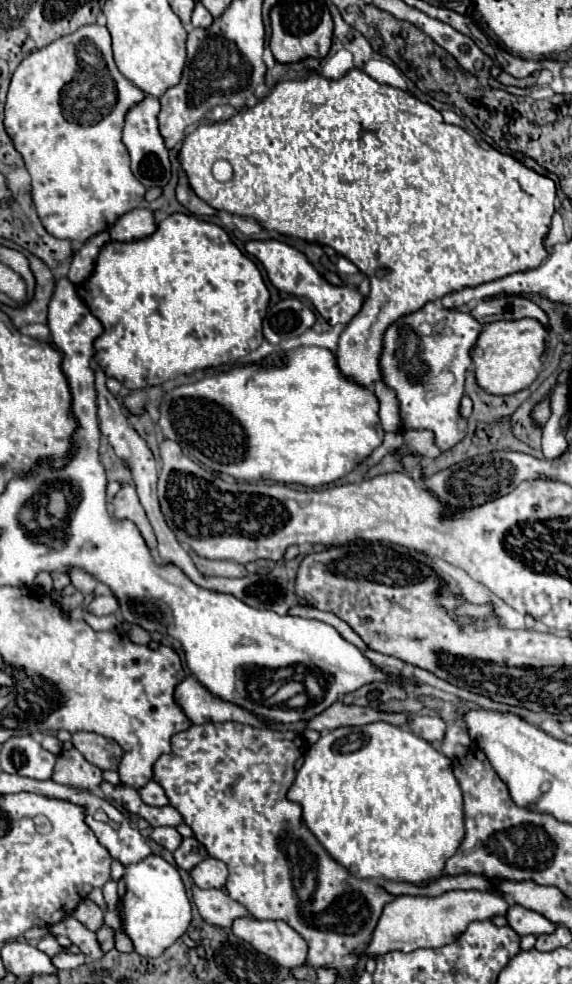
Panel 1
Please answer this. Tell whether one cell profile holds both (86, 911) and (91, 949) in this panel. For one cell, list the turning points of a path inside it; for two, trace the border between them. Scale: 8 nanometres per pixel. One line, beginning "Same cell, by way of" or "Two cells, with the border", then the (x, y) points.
Two cells, with the border (72, 916), (75, 917), (78, 921), (80, 921), (80, 923), (83, 923), (88, 929), (90, 929), (90, 931), (96, 932)

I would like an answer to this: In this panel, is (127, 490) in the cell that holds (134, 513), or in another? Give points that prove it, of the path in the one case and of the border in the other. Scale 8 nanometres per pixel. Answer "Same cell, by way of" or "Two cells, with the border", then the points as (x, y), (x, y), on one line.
Same cell, by way of (132, 502)

